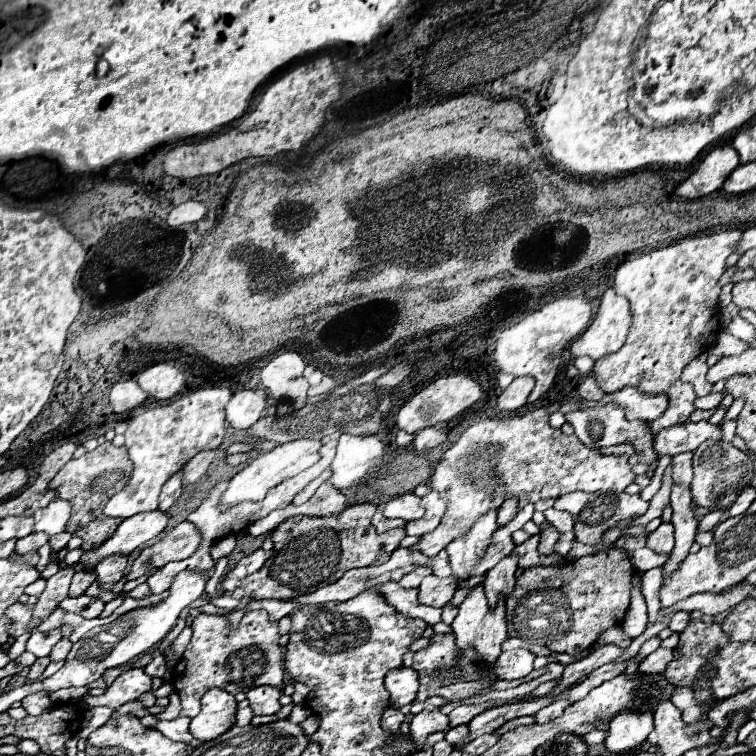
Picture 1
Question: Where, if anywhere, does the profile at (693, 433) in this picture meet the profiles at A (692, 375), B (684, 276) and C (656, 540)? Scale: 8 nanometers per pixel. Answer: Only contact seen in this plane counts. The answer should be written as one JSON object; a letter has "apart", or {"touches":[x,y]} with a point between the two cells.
{"A":"apart","B":{"touches":[668,427]},"C":"apart"}

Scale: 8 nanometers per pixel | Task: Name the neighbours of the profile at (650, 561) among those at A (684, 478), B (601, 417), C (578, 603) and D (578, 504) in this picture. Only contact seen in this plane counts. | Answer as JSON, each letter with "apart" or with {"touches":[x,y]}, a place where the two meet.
{"A":"apart","B":"apart","C":{"touches":[632,562]},"D":"apart"}

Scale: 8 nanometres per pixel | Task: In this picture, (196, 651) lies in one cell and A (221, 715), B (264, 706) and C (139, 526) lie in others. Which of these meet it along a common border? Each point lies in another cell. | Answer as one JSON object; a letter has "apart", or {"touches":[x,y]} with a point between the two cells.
{"A":{"touches":[204,693]},"B":{"touches":[264,684]},"C":"apart"}

